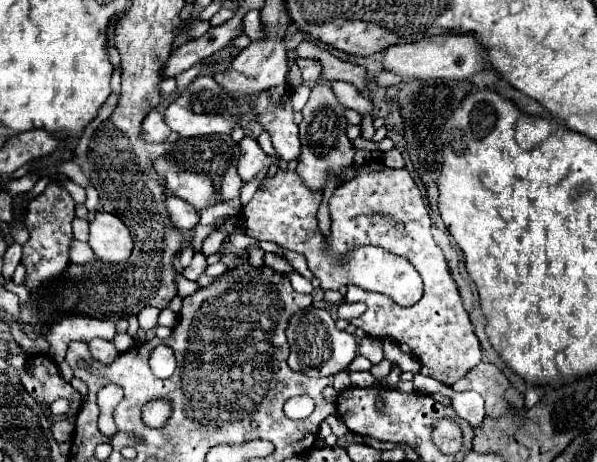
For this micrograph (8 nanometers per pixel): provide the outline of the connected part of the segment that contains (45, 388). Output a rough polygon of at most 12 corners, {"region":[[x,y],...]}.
{"region":[[33,357],[21,383],[35,401],[81,399],[47,357]]}

